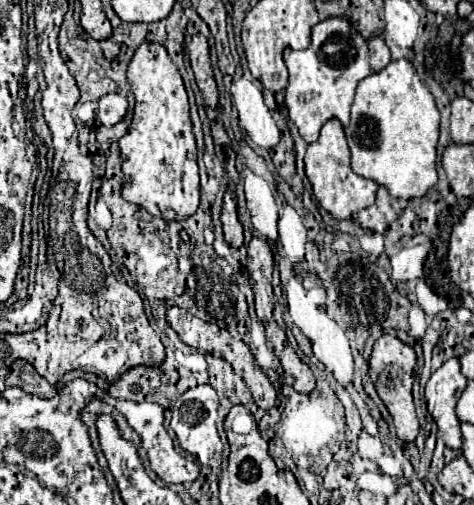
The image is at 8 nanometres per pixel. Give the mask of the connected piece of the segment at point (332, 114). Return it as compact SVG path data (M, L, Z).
M329 16L321 22L317 22L311 28L311 46L305 50L293 50L285 48L283 60L289 68L289 84L285 88L285 106L289 110L289 120L299 128L299 134L305 138L305 142L315 142L319 138L321 126L329 118L339 118L343 126L349 124L349 110L353 104L353 94L355 86L359 80L371 74L369 66L369 50L367 42L359 32L355 32L355 26L351 24L349 16Z

